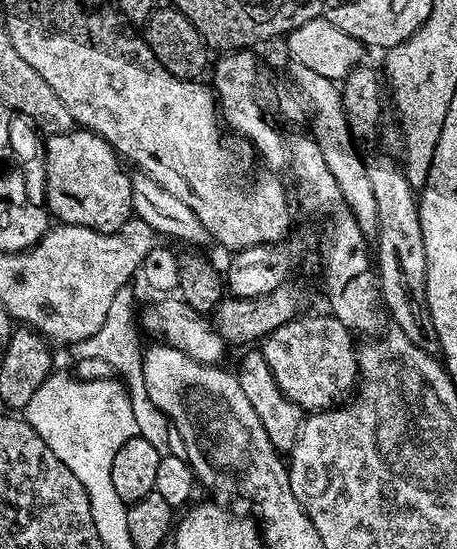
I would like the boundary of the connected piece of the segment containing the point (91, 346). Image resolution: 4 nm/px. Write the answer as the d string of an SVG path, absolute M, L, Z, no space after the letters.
M118 288L120 298L114 298L114 304L110 304L110 312L106 312L106 320L94 336L90 336L81 342L74 342L70 347L70 353L76 358L87 360L97 358L106 360L110 368L122 379L130 396L130 406L133 409L134 420L138 425L138 436L149 441L157 449L160 457L167 456L172 452L171 423L162 411L154 404L146 389L146 372L144 371L144 350L140 346L140 340L136 336L136 322L134 308L128 304L128 290Z

